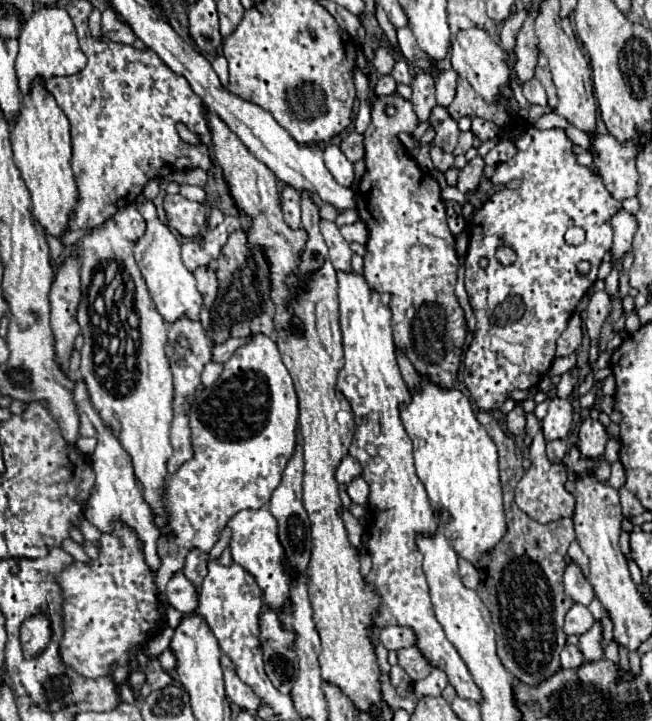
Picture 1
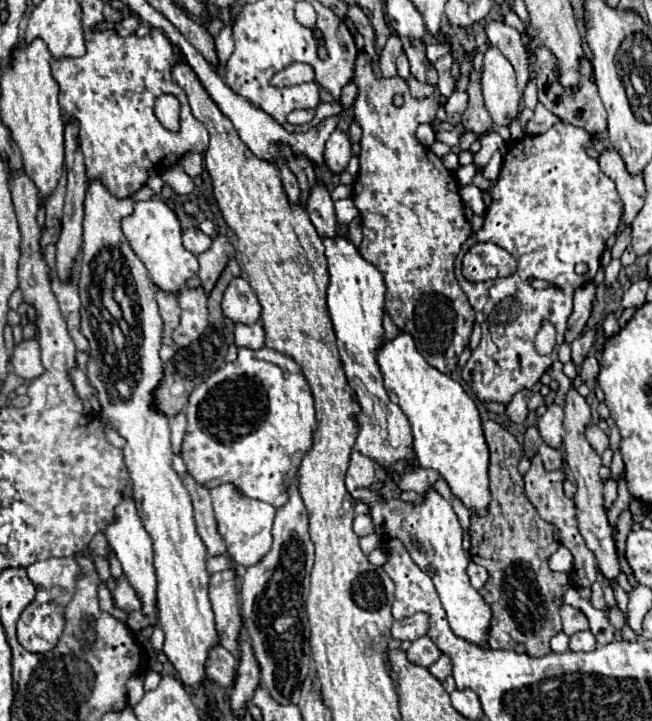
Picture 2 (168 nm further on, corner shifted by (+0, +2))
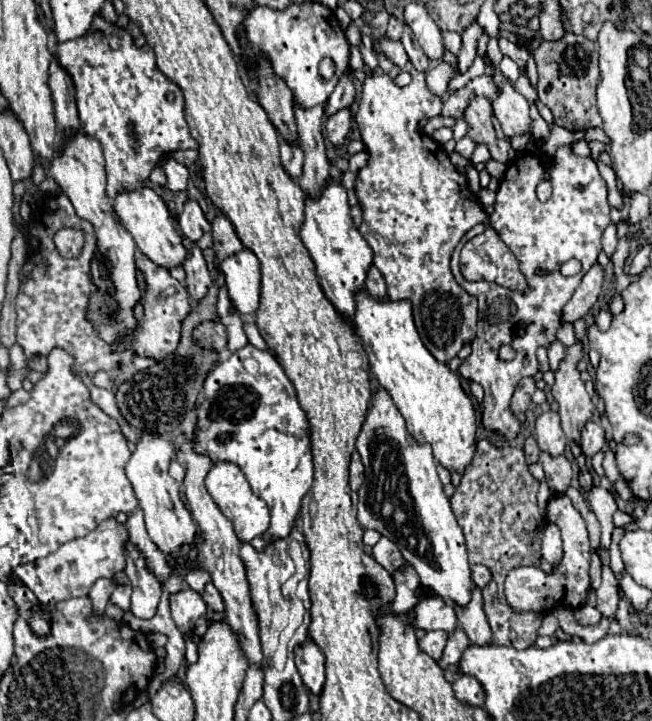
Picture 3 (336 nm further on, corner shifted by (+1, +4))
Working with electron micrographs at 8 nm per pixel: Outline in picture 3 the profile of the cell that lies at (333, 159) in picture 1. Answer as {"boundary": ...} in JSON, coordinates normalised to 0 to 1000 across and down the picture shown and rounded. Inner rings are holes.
{"boundary":[[[523,150],[520,155],[508,158],[508,161],[502,164],[498,178],[502,178],[505,194],[508,194],[514,202],[526,200],[526,194],[532,191],[532,186],[535,186],[535,180],[538,180],[538,155],[535,155],[535,150]]]}

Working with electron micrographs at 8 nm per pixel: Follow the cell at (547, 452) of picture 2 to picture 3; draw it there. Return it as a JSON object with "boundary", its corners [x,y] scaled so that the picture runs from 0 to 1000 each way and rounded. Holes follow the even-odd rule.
{"boundary":[[[830,627],[827,644],[836,652],[836,663],[839,663],[839,671],[842,671],[845,682],[848,685],[867,685],[870,677],[876,674],[876,660],[879,660],[876,641],[867,632],[848,635],[848,632]]]}

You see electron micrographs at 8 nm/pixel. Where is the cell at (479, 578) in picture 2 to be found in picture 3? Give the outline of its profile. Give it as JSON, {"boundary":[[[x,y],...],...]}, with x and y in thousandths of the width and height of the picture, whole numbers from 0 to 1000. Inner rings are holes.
{"boundary":[[[741,782],[722,785],[722,793],[725,793],[725,807],[729,807],[735,816],[744,816],[744,813],[750,810],[750,791],[747,791]]]}

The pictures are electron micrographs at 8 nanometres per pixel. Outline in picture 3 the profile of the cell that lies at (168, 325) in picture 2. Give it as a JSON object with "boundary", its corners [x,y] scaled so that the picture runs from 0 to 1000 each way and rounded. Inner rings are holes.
{"boundary":[[[210,350],[207,363],[210,363],[210,372],[222,377],[225,402],[222,402],[222,444],[216,449],[216,460],[210,463],[204,474],[204,483],[210,494],[225,494],[225,497],[235,497],[238,502],[247,502],[253,499],[253,494],[259,494],[271,483],[271,469],[278,466],[278,447],[293,430],[290,411],[287,411],[284,394],[271,391],[256,372],[232,363],[222,352]]]}

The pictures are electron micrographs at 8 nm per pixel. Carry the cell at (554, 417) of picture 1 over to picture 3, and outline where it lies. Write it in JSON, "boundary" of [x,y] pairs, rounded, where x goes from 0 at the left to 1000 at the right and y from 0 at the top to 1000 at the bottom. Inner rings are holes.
{"boundary":[[[836,571],[824,580],[821,610],[827,621],[845,632],[860,632],[870,619],[870,605],[860,594],[860,583],[854,571]]]}

